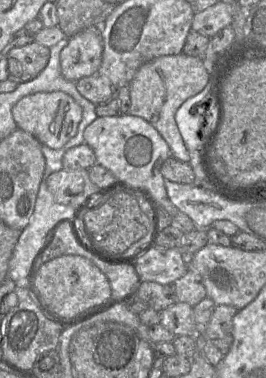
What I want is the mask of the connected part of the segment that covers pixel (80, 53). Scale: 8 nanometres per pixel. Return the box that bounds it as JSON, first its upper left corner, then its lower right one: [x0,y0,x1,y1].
[60,27,103,81]

